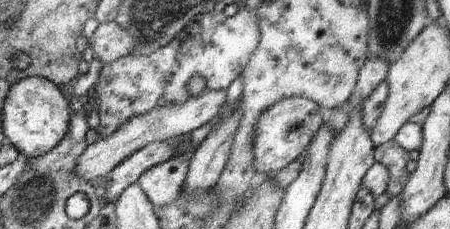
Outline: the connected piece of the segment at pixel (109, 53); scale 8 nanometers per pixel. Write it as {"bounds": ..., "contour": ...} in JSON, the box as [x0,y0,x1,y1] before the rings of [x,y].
{"bounds":[88,22,135,65],"contour":[[[114,22],[100,24],[88,40],[95,52],[94,57],[99,57],[104,65],[123,59],[135,51],[133,35]]]}

